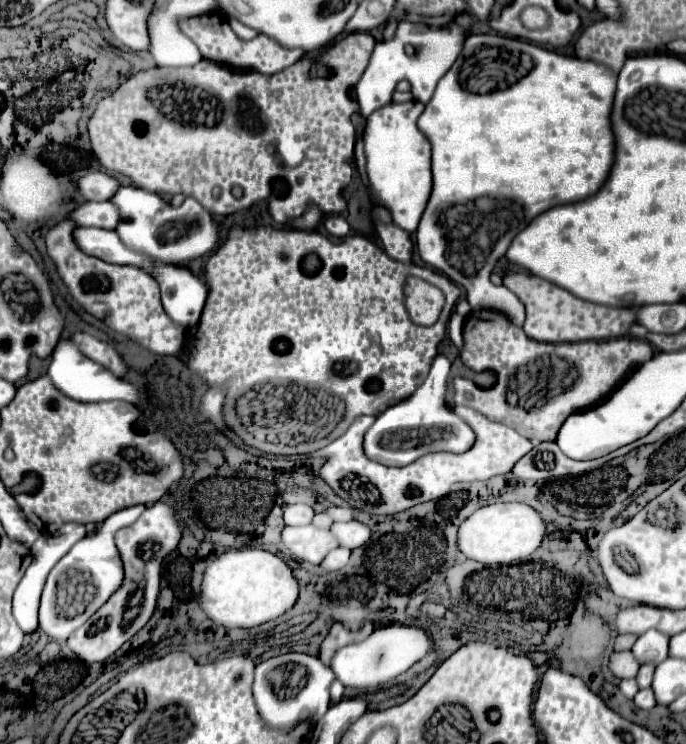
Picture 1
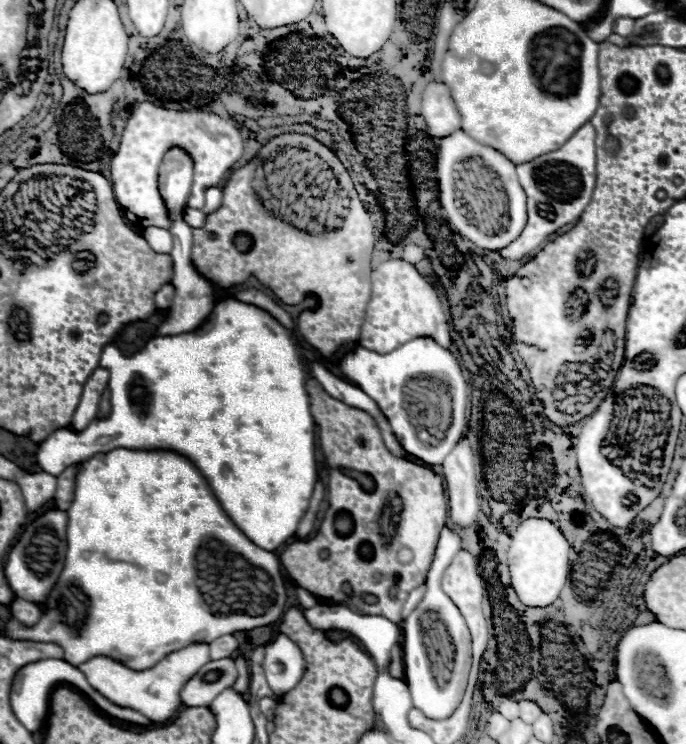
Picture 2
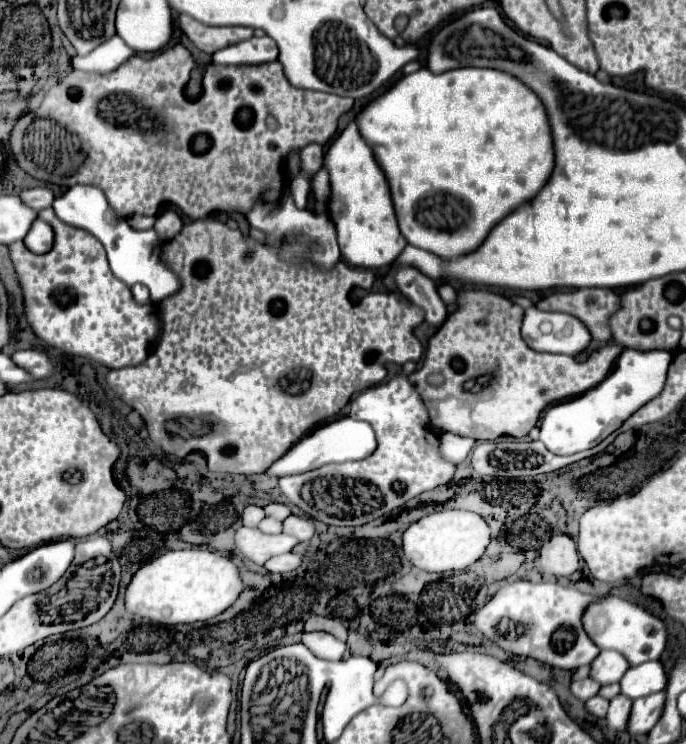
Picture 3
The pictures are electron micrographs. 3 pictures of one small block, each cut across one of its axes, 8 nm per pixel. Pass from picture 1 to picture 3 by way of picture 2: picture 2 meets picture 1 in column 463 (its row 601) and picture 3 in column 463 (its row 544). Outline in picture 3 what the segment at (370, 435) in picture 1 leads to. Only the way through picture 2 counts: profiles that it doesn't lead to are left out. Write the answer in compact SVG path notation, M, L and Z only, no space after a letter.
M442 434L442 456L446 456L446 460L450 462L464 462L468 452L472 450L472 446L476 444L476 440L472 438L462 438L456 434Z

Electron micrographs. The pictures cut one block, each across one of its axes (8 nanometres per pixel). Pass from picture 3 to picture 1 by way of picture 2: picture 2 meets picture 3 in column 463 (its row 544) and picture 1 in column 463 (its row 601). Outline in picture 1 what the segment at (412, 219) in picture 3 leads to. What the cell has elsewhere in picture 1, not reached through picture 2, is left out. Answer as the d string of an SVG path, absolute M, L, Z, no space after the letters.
M530 42L524 46L524 52L526 48L534 62L532 70L516 84L488 94L464 90L458 82L462 64L456 62L450 72L442 76L430 104L426 104L418 118L420 132L432 144L432 194L416 230L420 258L464 286L472 310L500 312L516 326L524 324L526 314L522 302L510 290L490 282L496 262L506 254L514 236L538 214L552 206L592 196L608 178L614 162L610 108L616 90L616 74L606 66L562 56Z

